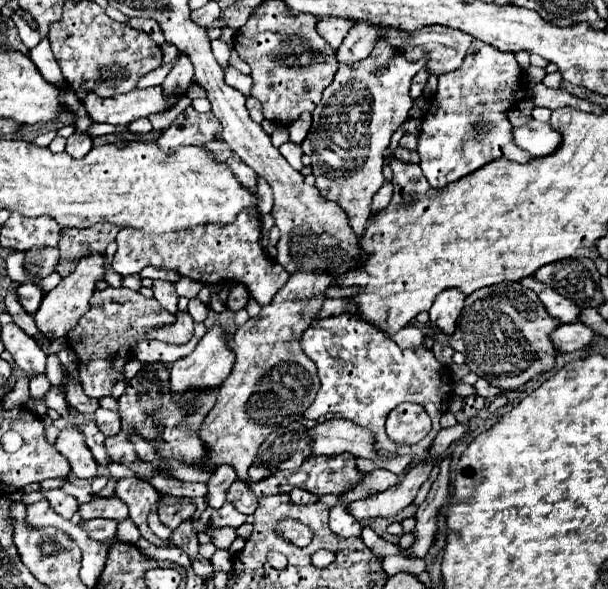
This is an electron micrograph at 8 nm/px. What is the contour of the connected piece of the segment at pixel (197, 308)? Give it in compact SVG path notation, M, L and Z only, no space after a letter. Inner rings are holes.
M191 299L191 301L189 301L189 309L187 309L187 313L193 317L195 323L199 323L199 321L205 321L205 319L207 319L209 307L203 305L199 299Z

